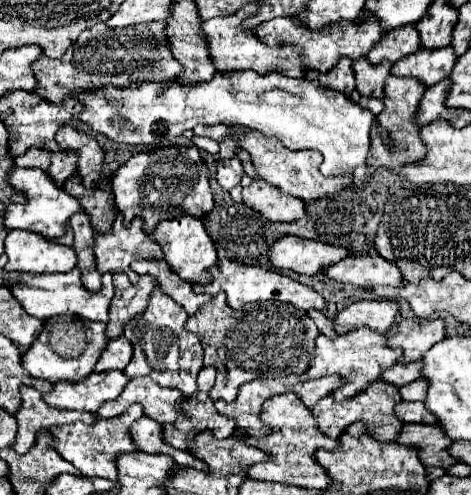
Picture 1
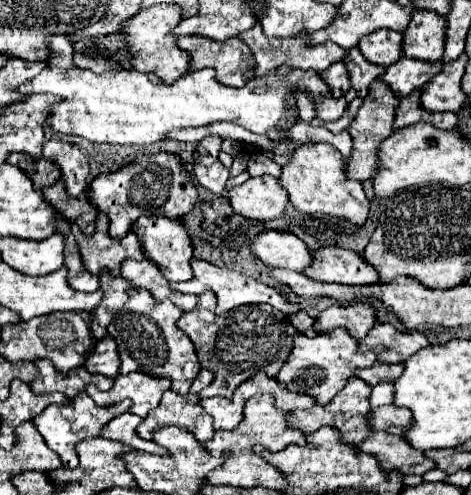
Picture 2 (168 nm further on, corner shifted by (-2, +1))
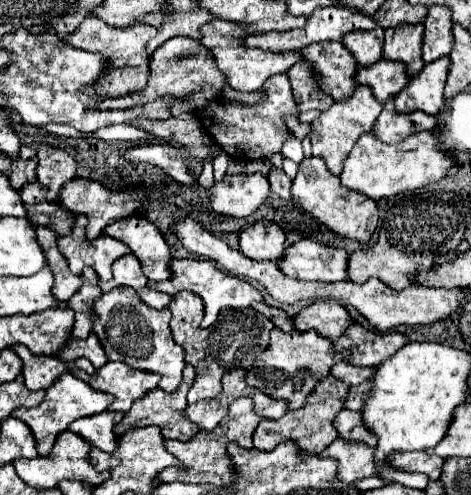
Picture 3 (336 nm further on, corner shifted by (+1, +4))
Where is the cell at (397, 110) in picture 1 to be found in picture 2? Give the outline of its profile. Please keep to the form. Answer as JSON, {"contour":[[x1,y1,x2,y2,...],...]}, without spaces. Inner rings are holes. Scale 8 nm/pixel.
{"contour":[[378,79,372,81,368,87,368,95,362,101,362,107,358,109,358,115,352,119,348,125,348,133,352,137,352,155,346,161,346,177,348,179,358,179,358,181,368,181,372,177,372,171,376,171,376,145,380,145,380,139,386,139,392,133,392,119,396,111,398,99,380,83]]}

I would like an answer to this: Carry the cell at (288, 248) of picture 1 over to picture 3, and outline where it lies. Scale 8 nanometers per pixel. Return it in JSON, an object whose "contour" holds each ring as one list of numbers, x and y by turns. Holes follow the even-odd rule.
{"contour":[[259,220,243,228,239,234,239,246,245,256,257,262,263,262,263,260,277,262,287,250,283,228,269,220]]}

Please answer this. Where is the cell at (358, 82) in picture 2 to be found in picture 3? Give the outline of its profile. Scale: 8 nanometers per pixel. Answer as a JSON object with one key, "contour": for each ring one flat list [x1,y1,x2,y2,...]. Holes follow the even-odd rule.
{"contour":[[321,42,311,44,301,50,303,58,313,66,319,86,335,100,347,100,357,84,353,84,353,72,359,64,353,60,351,52,341,42]]}

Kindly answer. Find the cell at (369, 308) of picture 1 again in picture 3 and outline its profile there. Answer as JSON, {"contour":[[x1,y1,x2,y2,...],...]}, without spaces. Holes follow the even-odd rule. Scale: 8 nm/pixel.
{"contour":[[317,300,311,306,305,306,295,318,293,324,299,332,317,330,321,336,331,338,333,342,343,336,345,328,353,324,345,306,333,300]]}

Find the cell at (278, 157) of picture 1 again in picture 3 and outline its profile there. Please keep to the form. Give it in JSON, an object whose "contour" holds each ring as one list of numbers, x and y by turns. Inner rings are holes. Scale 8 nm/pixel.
{"contour":[[315,156,303,158,303,162,299,164,299,172,291,184,291,198,295,198,303,210,307,210,319,222,323,222,329,230,333,230,345,238,369,242,371,234,378,227,377,202,367,198,361,192,353,192,353,190,343,188,339,178,327,170,325,160,321,160,321,158,315,158]]}

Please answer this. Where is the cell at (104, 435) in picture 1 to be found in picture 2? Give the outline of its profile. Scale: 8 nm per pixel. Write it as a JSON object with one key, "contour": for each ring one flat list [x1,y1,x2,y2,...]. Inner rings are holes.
{"contour":[[84,391,72,399,68,405,48,405,40,415,36,415,36,419,32,419,32,423,36,425,36,429,40,431,40,435,44,437,46,445,58,453,60,461,64,467,76,467,78,459,76,459,76,443,80,443,80,439,88,439,88,437,98,437,100,435,100,427,104,427,104,423,108,423,110,419,114,419,116,415,122,415,124,411,128,411,130,403,128,399,116,403,116,405,108,405,108,407,98,407]]}

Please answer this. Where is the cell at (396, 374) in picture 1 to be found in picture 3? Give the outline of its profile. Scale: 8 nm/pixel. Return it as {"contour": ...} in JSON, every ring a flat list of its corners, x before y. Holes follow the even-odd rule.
{"contour":[[337,362,337,364,331,368,331,374,333,374,335,378,343,380,343,382,349,384,349,386,357,386,357,384,367,382,369,378,373,378,373,372,375,372,375,368,361,368,361,366,349,364,349,362]]}

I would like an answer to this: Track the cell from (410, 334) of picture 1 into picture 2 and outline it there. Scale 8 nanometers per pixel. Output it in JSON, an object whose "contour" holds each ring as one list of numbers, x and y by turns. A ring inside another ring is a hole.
{"contour":[[374,325,360,341,360,351,376,351,380,363,404,363,424,347,428,341,422,333,400,333,392,325]]}

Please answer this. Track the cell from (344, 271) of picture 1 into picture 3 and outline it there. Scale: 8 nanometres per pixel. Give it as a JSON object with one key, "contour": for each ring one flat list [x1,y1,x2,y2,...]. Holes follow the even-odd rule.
{"contour":[[299,240,287,248,279,268,297,280,317,282,341,282,347,276,347,252,317,244,315,240]]}

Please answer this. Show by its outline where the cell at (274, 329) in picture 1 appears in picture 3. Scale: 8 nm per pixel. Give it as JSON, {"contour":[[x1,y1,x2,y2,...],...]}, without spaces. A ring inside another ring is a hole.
{"contour":[[179,292,173,296,169,304,171,310,171,330,173,340,185,348,185,362,191,364,197,372,197,380,187,394,189,402,211,400,213,396,221,394,221,378,225,370,231,368,251,368,253,362,265,352,269,346,269,334,275,328,269,318,259,314,255,308,241,308,231,310,213,324,213,328,201,328,201,318,205,314,203,300,193,292],[255,332,257,332,257,346,255,346]]}

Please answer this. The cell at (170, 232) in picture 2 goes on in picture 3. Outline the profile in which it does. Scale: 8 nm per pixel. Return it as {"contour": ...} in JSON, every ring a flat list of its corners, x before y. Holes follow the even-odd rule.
{"contour":[[129,216,121,218,105,228,107,236,113,236,125,242,131,252,139,258,141,270,149,280,169,280,173,272,169,272,171,248,157,230,155,224,149,224,145,216]]}

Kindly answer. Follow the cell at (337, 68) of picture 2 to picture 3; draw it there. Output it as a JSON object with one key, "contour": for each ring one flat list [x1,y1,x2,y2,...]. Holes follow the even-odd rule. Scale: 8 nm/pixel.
{"contour":[[305,62,289,68,287,76,291,80,293,98,297,100,297,106,301,112,307,112,313,108,317,108,317,110,331,108,333,98,329,94,321,92,321,88,317,88,317,80,313,80,313,70]]}

